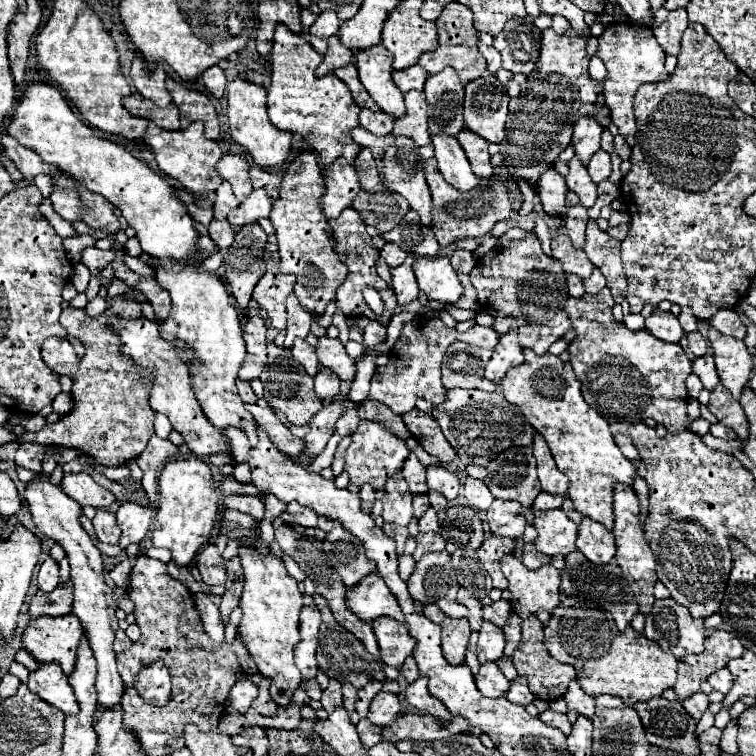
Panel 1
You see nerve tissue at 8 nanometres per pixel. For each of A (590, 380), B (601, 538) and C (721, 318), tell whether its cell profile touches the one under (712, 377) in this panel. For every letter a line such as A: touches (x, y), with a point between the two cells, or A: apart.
A: touches (691, 365)
B: apart
C: apart

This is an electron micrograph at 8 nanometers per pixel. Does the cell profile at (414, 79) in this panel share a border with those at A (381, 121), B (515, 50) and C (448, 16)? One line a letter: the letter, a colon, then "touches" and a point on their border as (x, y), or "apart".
A: apart
B: apart
C: touches (423, 68)

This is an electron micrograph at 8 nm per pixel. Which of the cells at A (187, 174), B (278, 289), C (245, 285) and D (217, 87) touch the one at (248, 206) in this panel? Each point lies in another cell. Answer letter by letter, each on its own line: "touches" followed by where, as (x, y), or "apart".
A: apart
B: apart
C: touches (246, 224)
D: apart

